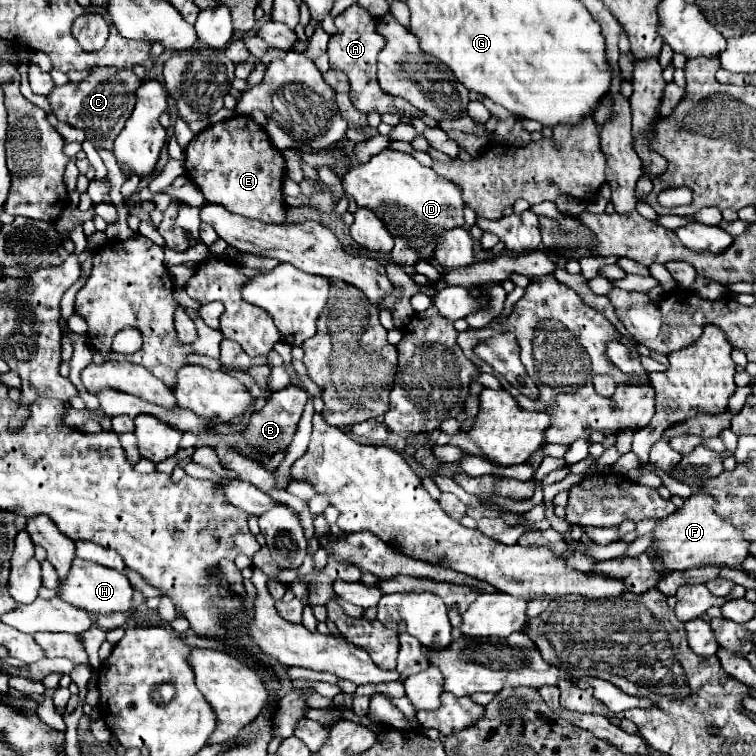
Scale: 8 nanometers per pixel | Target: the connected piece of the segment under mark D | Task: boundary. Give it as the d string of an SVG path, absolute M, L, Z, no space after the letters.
M384 149L382 153L378 153L376 157L372 157L370 163L354 167L342 179L342 183L344 183L344 191L356 199L358 207L372 209L376 213L376 217L380 217L384 221L384 225L388 227L388 231L390 231L392 237L404 239L409 248L417 251L424 249L424 247L436 249L444 231L454 229L454 227L464 227L464 207L466 205L464 205L464 199L462 199L462 189L456 183L452 183L450 179L436 175L430 167L420 165L408 153L386 151Z

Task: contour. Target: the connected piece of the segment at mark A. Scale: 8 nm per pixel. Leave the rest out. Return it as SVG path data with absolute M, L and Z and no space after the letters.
M352 5L348 7L342 15L338 15L334 19L336 27L340 29L338 37L330 37L330 45L328 45L328 57L330 57L330 67L332 69L340 69L348 75L350 79L350 97L356 109L360 109L362 113L400 113L400 115L418 115L418 109L412 107L410 103L392 97L388 93L384 93L378 85L378 77L376 77L376 57L378 53L384 49L386 39L376 31L376 19L360 5Z

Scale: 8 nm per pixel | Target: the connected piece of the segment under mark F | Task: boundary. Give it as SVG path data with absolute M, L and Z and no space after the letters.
M692 495L684 501L684 507L672 517L660 519L654 527L652 545L646 549L648 555L656 557L654 571L686 571L692 567L706 567L706 565L718 565L718 567L738 567L744 557L748 555L748 545L744 537L740 535L740 529L736 529L732 523L724 521L714 511L714 503L710 495Z

